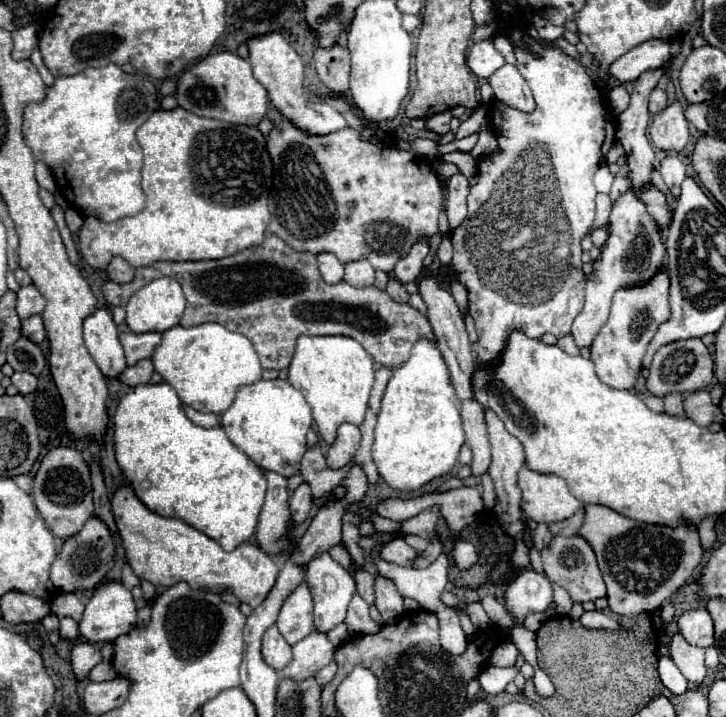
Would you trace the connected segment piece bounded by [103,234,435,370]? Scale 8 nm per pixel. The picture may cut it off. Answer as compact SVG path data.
M269 234L263 244L221 260L155 262L151 266L137 268L133 282L123 286L107 282L103 286L103 294L109 306L121 306L121 302L127 302L141 286L161 276L177 280L183 288L187 308L181 318L181 326L193 328L197 324L217 322L225 324L225 328L233 332L249 336L265 370L289 368L295 342L303 334L349 336L357 340L377 364L389 368L403 364L421 336L429 336L429 340L435 342L433 328L425 314L409 304L395 302L387 292L375 286L353 288L347 282L331 286L325 284L319 274L315 254L295 252L273 234Z

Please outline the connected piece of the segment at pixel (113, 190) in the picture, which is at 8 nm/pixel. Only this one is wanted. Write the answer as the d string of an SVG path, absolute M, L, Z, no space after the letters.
M117 64L105 68L85 68L75 76L55 78L55 84L47 88L47 96L41 104L29 104L25 108L23 134L37 160L43 160L55 176L55 182L65 200L83 212L93 214L105 222L115 222L127 216L139 214L147 199L141 190L141 166L143 152L135 140L135 130L159 108L157 90L151 82L125 74Z

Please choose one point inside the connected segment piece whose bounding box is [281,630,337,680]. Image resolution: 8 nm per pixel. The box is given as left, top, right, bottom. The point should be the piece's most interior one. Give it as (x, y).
(315, 651)

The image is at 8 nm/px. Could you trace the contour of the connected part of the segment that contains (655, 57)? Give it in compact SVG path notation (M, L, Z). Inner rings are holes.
M649 40L649 42L635 46L621 58L617 58L609 66L609 76L621 84L633 82L645 70L661 66L667 58L669 58L669 42L667 40Z

